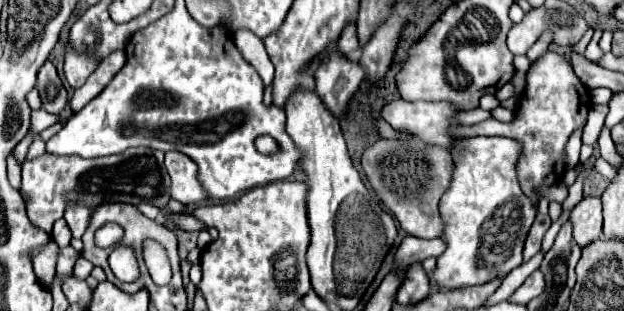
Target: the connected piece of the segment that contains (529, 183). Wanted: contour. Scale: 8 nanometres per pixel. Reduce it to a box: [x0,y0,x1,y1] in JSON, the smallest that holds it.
[465,51,591,207]

